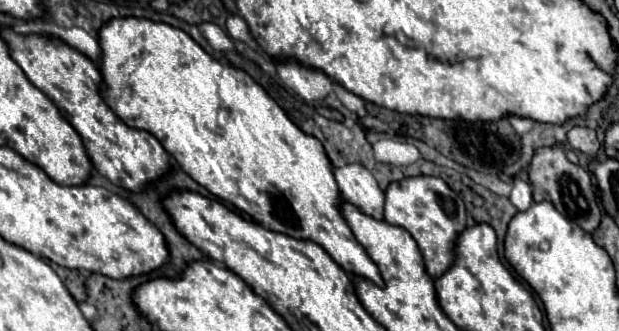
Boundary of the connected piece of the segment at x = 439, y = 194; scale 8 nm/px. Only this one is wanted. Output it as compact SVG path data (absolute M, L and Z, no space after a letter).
M417 175L389 183L389 187L385 189L383 217L387 223L399 225L411 233L423 255L425 271L431 277L439 277L451 267L455 237L467 227L467 215L461 197L453 189L449 189L449 185L441 177L429 175Z

